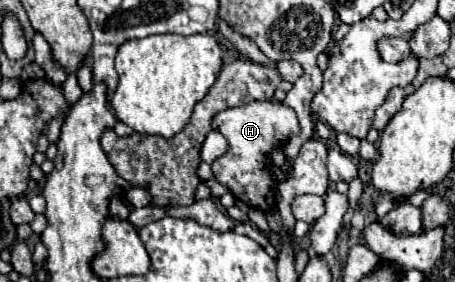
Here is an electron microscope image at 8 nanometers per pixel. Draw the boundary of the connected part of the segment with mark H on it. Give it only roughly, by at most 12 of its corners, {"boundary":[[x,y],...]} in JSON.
{"boundary":[[280,101],[224,109],[214,179],[260,211],[276,201],[272,151],[300,123]]}

